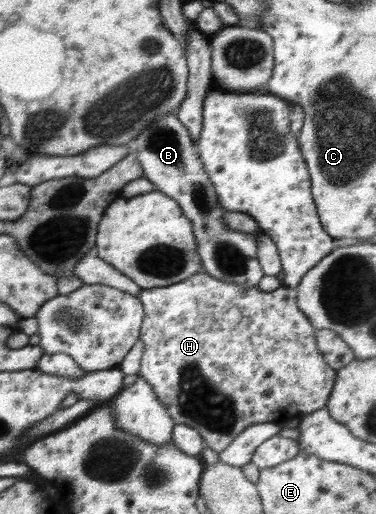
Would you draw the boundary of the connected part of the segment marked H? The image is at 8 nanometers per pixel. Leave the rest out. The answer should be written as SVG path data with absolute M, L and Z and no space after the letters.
M201 271L167 287L142 289L138 293L139 301L142 301L144 317L140 332L140 341L143 343L144 351L140 361L140 369L137 375L141 376L147 384L153 386L159 403L164 405L169 415L176 424L183 424L196 429L202 441L209 444L209 449L221 454L231 442L238 437L244 429L251 425L263 422L275 422L283 425L295 418L300 418L308 413L313 413L322 407L326 407L327 400L333 391L337 370L332 369L324 360L323 354L319 353L315 343L316 329L309 322L303 311L297 306L296 288L281 285L274 291L265 292L258 288L247 288L244 290L240 285L219 281L211 277L207 272Z

